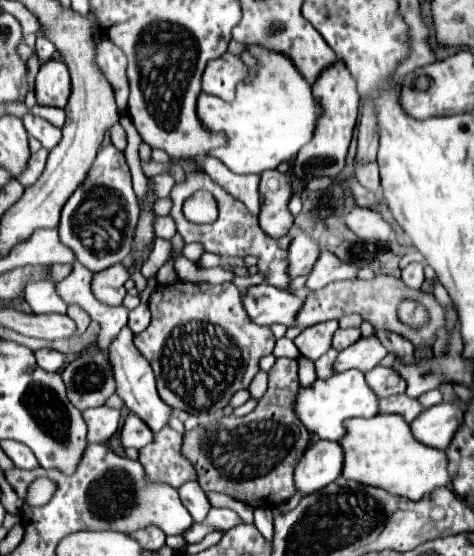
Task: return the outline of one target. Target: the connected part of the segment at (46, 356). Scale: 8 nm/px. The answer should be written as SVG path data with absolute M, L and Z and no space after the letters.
M42 348L42 350L36 350L34 352L36 356L36 362L42 370L46 372L60 372L66 364L66 354L58 352L58 350L52 350L52 348Z

